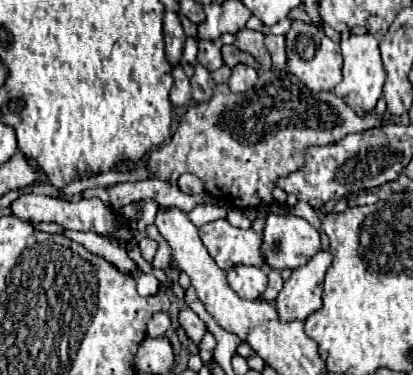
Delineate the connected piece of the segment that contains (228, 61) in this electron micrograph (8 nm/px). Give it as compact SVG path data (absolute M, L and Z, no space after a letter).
M223 45L223 61L225 61L225 65L229 65L229 67L235 67L237 63L245 63L245 65L255 67L255 69L259 67L259 63L257 63L249 53L237 51L235 45Z

